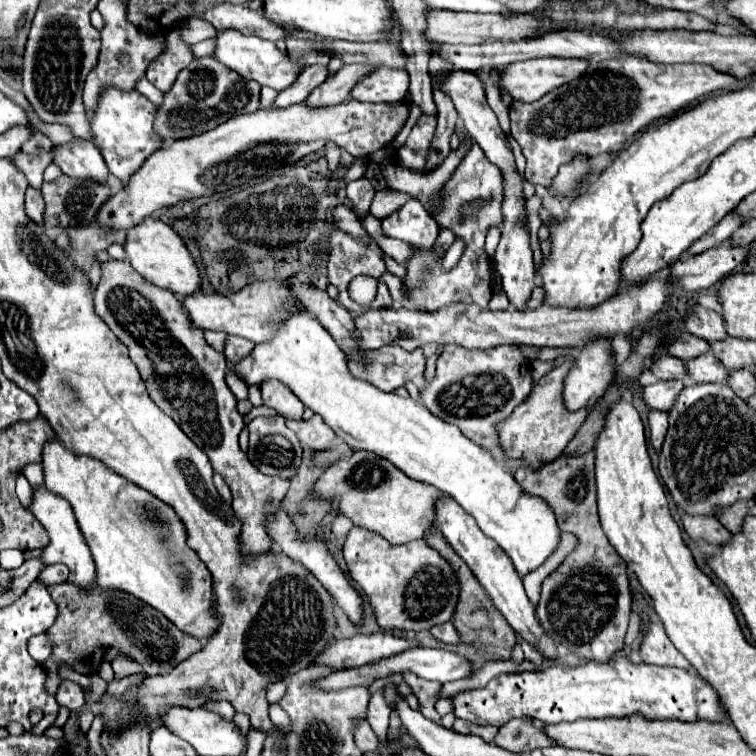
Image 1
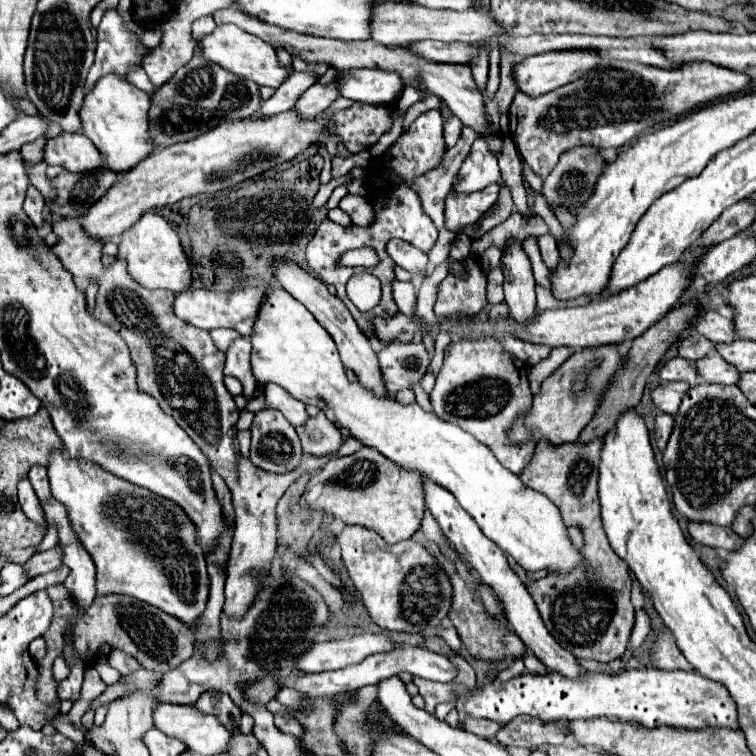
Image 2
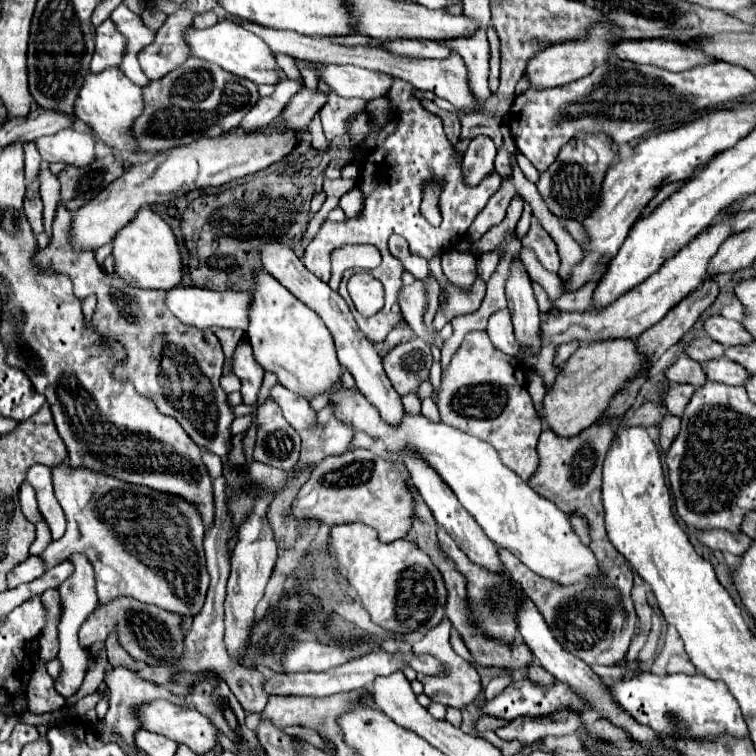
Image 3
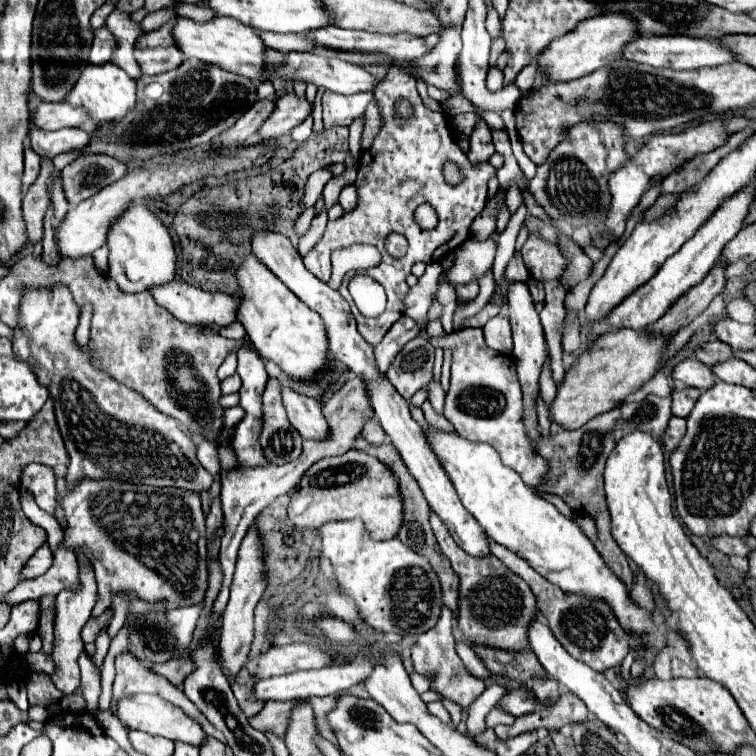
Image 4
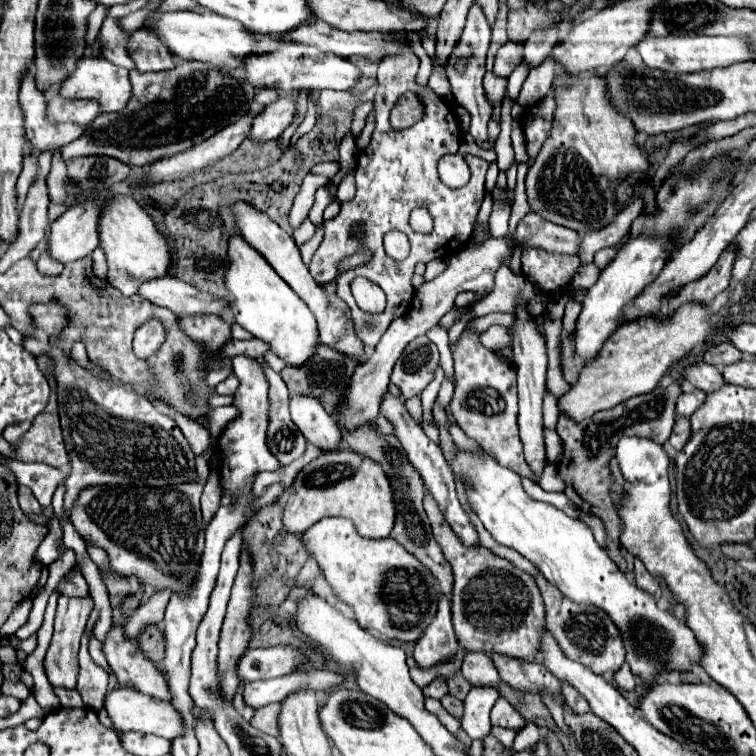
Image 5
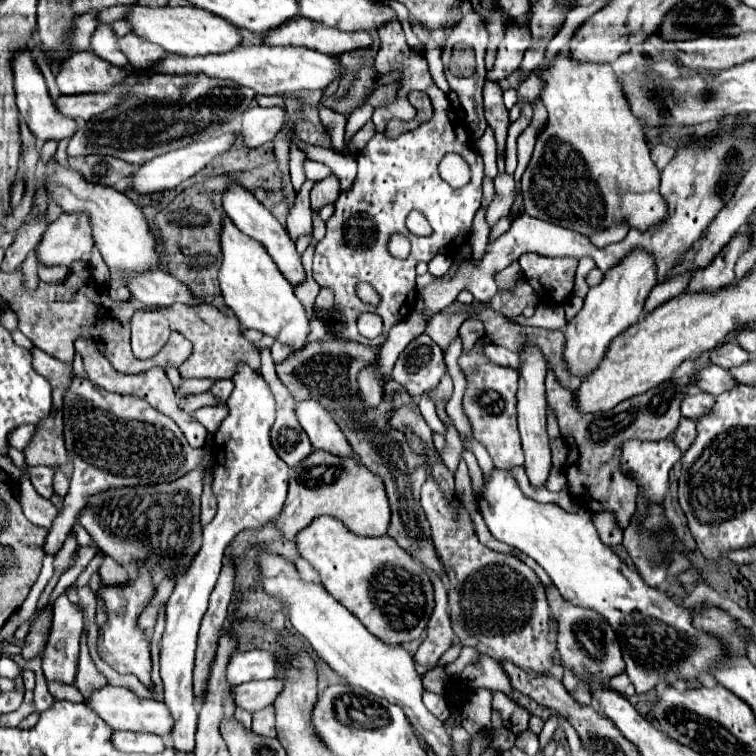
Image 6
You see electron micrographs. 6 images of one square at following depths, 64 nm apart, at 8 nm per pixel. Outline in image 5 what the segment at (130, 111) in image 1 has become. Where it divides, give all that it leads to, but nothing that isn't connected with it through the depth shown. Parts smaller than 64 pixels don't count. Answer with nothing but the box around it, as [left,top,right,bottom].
[60,56,132,112]

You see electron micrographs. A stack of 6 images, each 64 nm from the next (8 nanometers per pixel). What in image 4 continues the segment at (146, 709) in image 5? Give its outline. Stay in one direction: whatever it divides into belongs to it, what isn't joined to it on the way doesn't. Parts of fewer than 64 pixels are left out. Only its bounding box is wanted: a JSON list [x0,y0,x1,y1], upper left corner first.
[116,694,204,744]

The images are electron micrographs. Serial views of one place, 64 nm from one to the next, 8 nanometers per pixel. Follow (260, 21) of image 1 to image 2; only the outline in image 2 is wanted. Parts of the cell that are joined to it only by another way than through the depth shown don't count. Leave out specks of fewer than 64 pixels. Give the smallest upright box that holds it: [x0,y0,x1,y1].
[214,8,502,154]

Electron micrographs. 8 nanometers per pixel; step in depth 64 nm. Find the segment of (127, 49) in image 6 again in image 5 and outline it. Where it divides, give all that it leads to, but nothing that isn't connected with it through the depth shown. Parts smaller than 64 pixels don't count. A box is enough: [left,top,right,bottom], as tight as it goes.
[128,28,174,72]

